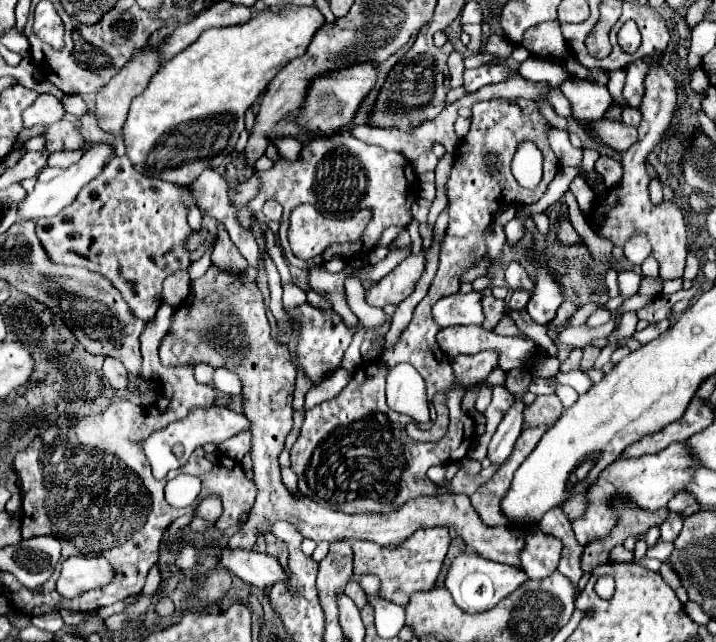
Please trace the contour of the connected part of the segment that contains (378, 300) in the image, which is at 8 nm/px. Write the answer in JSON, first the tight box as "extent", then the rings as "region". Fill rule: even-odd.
{"extent":[366,250,424,308],"region":[[[424,250],[418,256],[408,256],[402,260],[388,276],[366,290],[366,302],[374,308],[384,308],[386,304],[398,306],[410,296],[414,284],[424,272]]]}

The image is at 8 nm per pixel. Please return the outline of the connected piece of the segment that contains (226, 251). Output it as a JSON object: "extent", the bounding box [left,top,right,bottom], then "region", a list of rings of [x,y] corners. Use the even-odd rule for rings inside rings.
{"extent":[212,224,248,274],"region":[[[218,224],[218,230],[220,230],[220,234],[218,234],[218,242],[212,250],[212,264],[230,274],[242,274],[248,268],[246,258],[238,252],[238,248],[230,240],[230,236],[222,224]]]}

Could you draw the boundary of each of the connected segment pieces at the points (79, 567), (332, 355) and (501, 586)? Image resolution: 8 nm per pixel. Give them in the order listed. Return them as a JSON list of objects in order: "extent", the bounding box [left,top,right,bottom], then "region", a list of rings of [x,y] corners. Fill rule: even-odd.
[{"extent":[56,556,113,599],"region":[[[70,556],[62,562],[56,590],[61,596],[71,599],[88,590],[102,588],[113,577],[113,568],[104,558]]]},{"extent":[288,304,354,386],"region":[[[304,304],[296,308],[294,312],[288,312],[288,316],[294,320],[298,316],[300,320],[300,342],[298,342],[298,360],[300,366],[306,370],[306,374],[312,380],[312,386],[322,382],[322,376],[328,370],[336,370],[340,366],[340,360],[344,356],[344,350],[350,346],[350,340],[354,336],[354,330],[346,328],[342,318],[336,312],[320,312],[318,308],[312,308],[310,304]]]},{"extent":[446,554,526,614],"region":[[[458,554],[452,564],[450,570],[446,574],[446,588],[450,590],[454,602],[470,614],[486,612],[490,608],[494,608],[502,598],[506,598],[508,594],[512,594],[522,582],[526,582],[524,570],[512,568],[508,564],[496,564],[492,560],[486,560],[478,554]]]}]

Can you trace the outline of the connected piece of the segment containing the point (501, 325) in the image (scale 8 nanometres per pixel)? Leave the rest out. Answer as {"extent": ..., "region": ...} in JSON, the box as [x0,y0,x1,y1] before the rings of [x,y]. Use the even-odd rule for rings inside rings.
{"extent":[494,316,522,336],"region":[[[502,316],[502,320],[494,328],[494,334],[500,334],[500,336],[522,336],[518,326],[514,324],[514,320],[510,316]]]}

